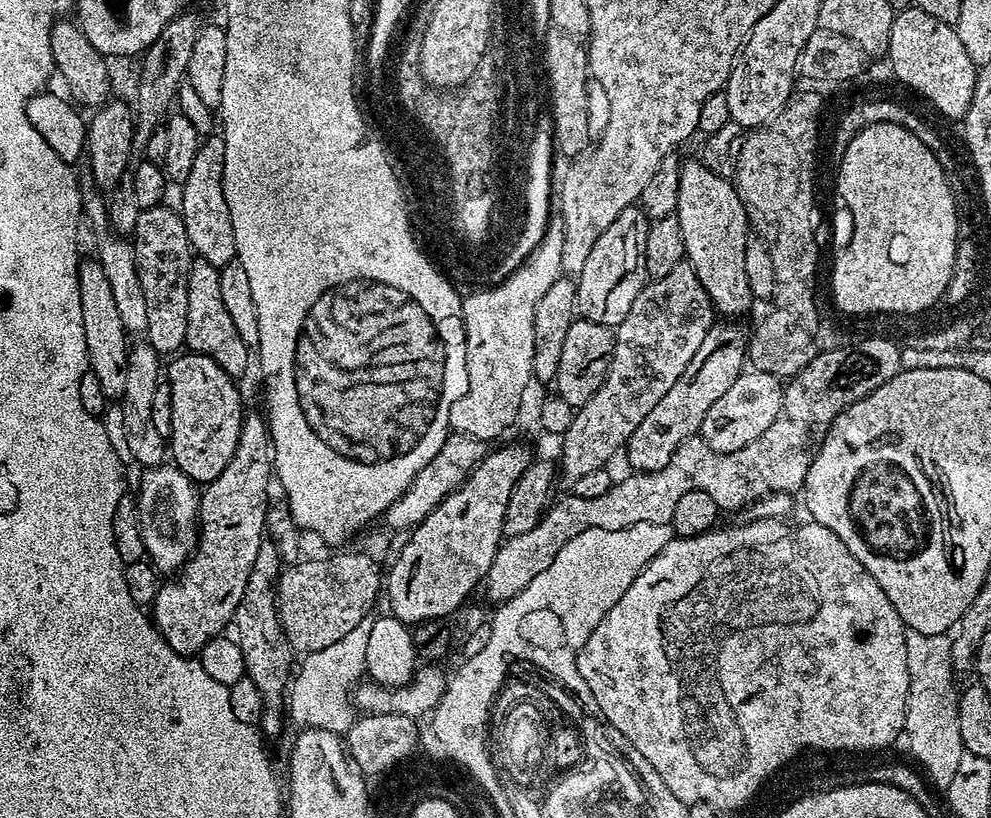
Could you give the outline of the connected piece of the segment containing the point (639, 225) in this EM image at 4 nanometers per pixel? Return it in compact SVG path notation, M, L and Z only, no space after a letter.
M627 208L614 218L614 222L610 222L610 226L606 226L606 234L594 242L594 250L590 250L586 266L582 266L576 280L576 307L583 319L615 326L626 318L626 314L630 314L634 298L638 298L649 279L644 253L649 223L643 208Z

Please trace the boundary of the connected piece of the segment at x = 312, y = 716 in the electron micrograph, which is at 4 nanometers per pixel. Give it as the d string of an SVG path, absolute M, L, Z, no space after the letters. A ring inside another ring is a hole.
M364 616L358 626L345 634L334 645L303 657L304 669L294 676L294 687L290 692L290 708L308 716L307 723L313 728L325 728L331 732L347 733L348 728L358 719L353 696L358 685L365 679L366 638L370 638L370 626L376 616ZM296 684L296 689L295 688ZM293 691L293 692L292 692Z

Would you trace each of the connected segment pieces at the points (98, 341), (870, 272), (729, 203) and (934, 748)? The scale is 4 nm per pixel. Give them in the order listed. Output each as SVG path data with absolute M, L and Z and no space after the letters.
M81 259L76 269L78 294L82 298L82 330L86 330L86 350L88 367L102 385L102 394L109 401L119 401L126 390L126 366L130 347L129 333L124 331L122 317L114 303L110 282L106 279L106 270L102 270L99 259Z
M897 124L866 126L846 146L839 160L840 173L836 176L836 188L840 191L849 214L852 215L852 237L849 238L844 253L837 258L836 265L832 268L832 296L836 299L837 306L852 316L864 316L867 312L924 312L927 308L934 307L936 303L940 304L951 280L952 268L955 266L956 244L962 232L960 220L956 217L956 200L952 197L952 188L948 185L947 178L944 177L946 169L942 161L923 142L914 138L910 130Z
M685 159L680 165L680 181L678 182L678 206L676 207L674 215L676 221L682 226L682 242L684 243L684 254L687 263L691 264L692 269L698 274L698 278L702 282L709 298L712 299L713 309L715 309L715 311L719 313L719 315L720 312L722 315L724 315L721 317L740 318L740 315L742 315L748 307L753 307L754 301L752 298L752 291L750 290L750 282L746 282L745 265L746 242L748 241L748 237L750 235L750 225L748 222L748 215L746 214L746 210L742 206L742 202L740 201L738 194L736 193L735 183L733 183L733 181L729 179L729 177L719 176L714 170L710 170L708 167L706 167L699 159Z
M909 627L905 629L904 637L910 678L904 738L908 740L913 756L920 762L919 767L929 781L946 790L952 786L952 782L955 783L961 756L965 752L958 721L959 691L954 686L956 676L950 658L952 640L947 633L926 635Z

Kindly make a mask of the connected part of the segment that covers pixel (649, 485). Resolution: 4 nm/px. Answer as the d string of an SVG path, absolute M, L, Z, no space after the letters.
M781 418L774 421L762 438L754 438L750 446L729 452L714 450L703 436L697 434L686 438L686 442L674 450L670 462L662 466L662 470L628 474L632 476L618 481L613 488L597 496L564 496L560 501L557 499L541 516L534 530L507 537L501 543L490 570L484 575L482 593L492 606L499 606L522 594L522 590L526 590L526 586L530 586L530 582L534 582L534 578L542 574L550 562L554 562L558 550L566 546L570 538L578 538L578 534L586 530L622 530L638 522L671 524L678 498L689 490L702 490L710 494L722 510L747 509L773 492L799 493L806 482L814 455L814 440L812 444L808 432L805 425Z

